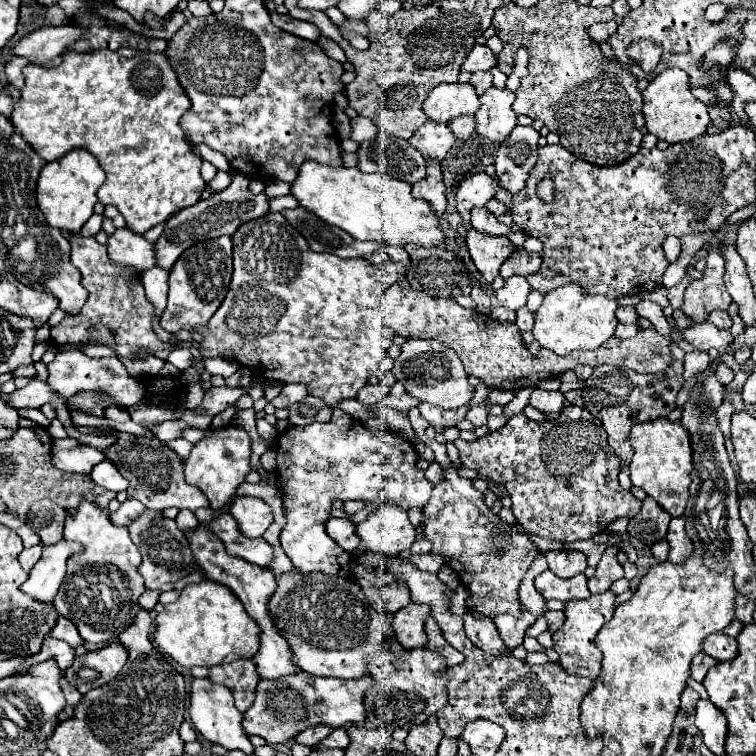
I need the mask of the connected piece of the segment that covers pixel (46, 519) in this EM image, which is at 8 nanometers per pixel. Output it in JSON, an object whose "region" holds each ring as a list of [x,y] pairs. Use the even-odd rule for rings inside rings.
{"region":[[[53,501],[31,503],[25,523],[41,537],[41,545],[53,545],[63,539],[63,509]]]}

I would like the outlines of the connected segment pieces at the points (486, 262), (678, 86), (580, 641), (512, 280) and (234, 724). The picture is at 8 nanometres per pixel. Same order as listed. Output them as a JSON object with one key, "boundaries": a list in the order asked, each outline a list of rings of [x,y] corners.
{"boundaries":[[[[471,229],[467,235],[467,247],[475,267],[489,283],[499,275],[503,261],[509,259],[517,249],[507,237],[491,237],[475,229]]],[[[667,69],[659,73],[643,91],[645,129],[667,143],[685,143],[705,133],[709,125],[707,105],[695,99],[689,91],[689,77],[681,69]]],[[[599,593],[599,595],[591,595],[585,601],[567,601],[565,603],[565,607],[563,607],[565,623],[561,629],[557,629],[553,633],[553,641],[555,641],[553,649],[559,653],[559,663],[565,673],[587,677],[587,679],[597,679],[597,675],[601,671],[601,651],[595,645],[595,637],[597,637],[599,629],[607,621],[611,621],[613,611],[615,611],[613,593]]],[[[513,275],[505,281],[505,285],[497,291],[497,301],[511,309],[511,311],[517,311],[519,307],[523,307],[527,303],[527,295],[531,293],[531,287],[527,283],[525,277],[519,277],[519,275]]],[[[193,679],[191,687],[191,721],[197,727],[197,731],[211,743],[223,745],[225,749],[241,749],[245,755],[253,755],[253,745],[249,741],[249,735],[245,733],[241,721],[243,713],[237,711],[233,703],[233,695],[227,687],[219,687],[215,683],[209,683],[209,679]]]]}

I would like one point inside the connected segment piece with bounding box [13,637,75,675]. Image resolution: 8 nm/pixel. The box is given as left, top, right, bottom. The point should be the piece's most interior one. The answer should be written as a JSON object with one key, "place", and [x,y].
{"place":[52,649]}

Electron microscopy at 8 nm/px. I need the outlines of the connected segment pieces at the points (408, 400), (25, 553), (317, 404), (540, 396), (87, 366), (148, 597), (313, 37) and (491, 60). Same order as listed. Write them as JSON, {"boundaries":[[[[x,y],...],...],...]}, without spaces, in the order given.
{"boundaries":[[[[395,383],[391,387],[391,391],[389,391],[389,395],[385,397],[383,403],[389,409],[397,409],[397,411],[403,411],[403,413],[407,413],[411,407],[417,407],[419,405],[417,399],[413,399],[411,395],[407,395],[407,391],[405,391],[405,387],[401,383]]],[[[35,545],[35,547],[29,547],[29,549],[23,549],[21,555],[19,555],[19,563],[21,563],[21,567],[29,573],[31,567],[39,561],[39,555],[41,555],[41,545]]],[[[309,395],[289,407],[289,423],[291,425],[309,425],[315,421],[327,423],[327,421],[331,421],[331,411],[333,409],[327,409],[323,399]]],[[[535,389],[529,397],[529,405],[545,411],[545,413],[559,413],[561,405],[563,405],[563,393],[561,391],[543,391],[543,389]]],[[[79,349],[75,351],[61,351],[55,355],[53,363],[47,365],[49,371],[49,385],[53,391],[57,391],[63,397],[71,397],[79,391],[93,391],[93,389],[101,389],[105,393],[109,393],[115,399],[115,405],[127,409],[131,405],[141,403],[147,393],[151,391],[151,385],[143,379],[135,379],[127,373],[127,369],[123,367],[123,363],[117,357],[107,357],[107,359],[91,359],[87,355],[83,355]]],[[[167,587],[157,589],[157,591],[149,591],[149,589],[145,589],[145,591],[141,593],[141,597],[139,597],[139,605],[141,605],[143,609],[147,609],[147,611],[153,611],[155,603],[159,601],[159,595],[165,593],[165,591],[167,591]]],[[[271,13],[271,21],[275,27],[295,35],[295,37],[301,37],[301,39],[307,39],[307,41],[317,41],[319,37],[319,29],[307,21],[299,21],[295,17],[287,17],[287,15],[277,15],[277,13]]],[[[475,45],[471,49],[471,53],[467,55],[467,59],[465,59],[461,69],[463,71],[471,71],[471,73],[489,71],[489,69],[495,67],[495,63],[497,63],[497,59],[495,59],[495,55],[491,53],[491,49],[487,45]]]]}

